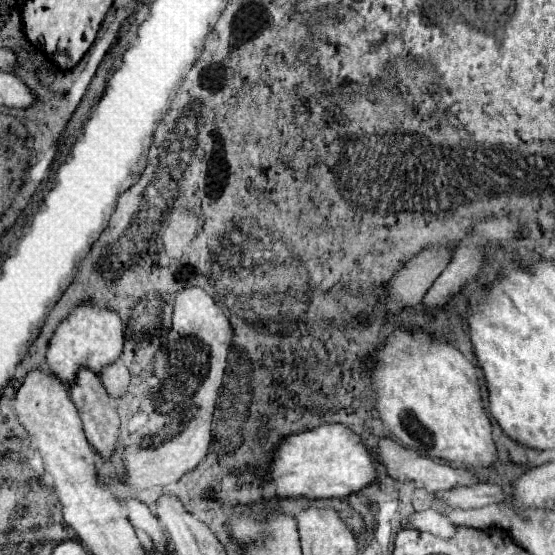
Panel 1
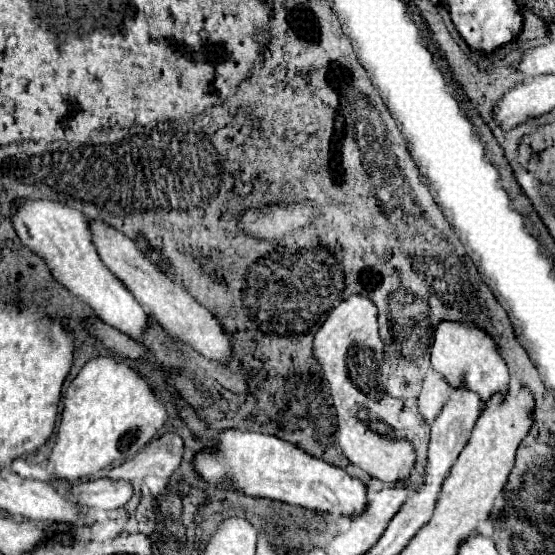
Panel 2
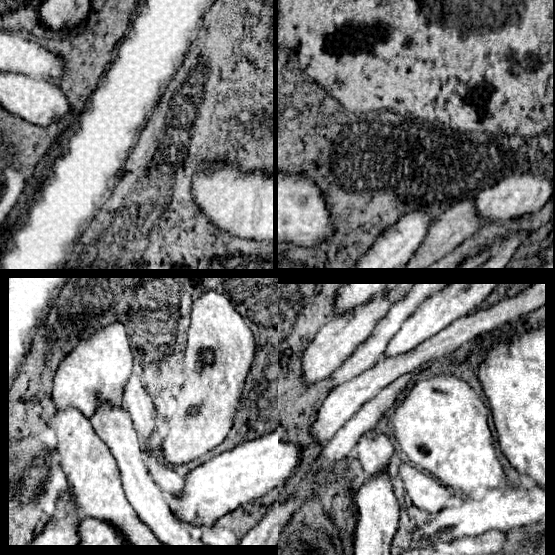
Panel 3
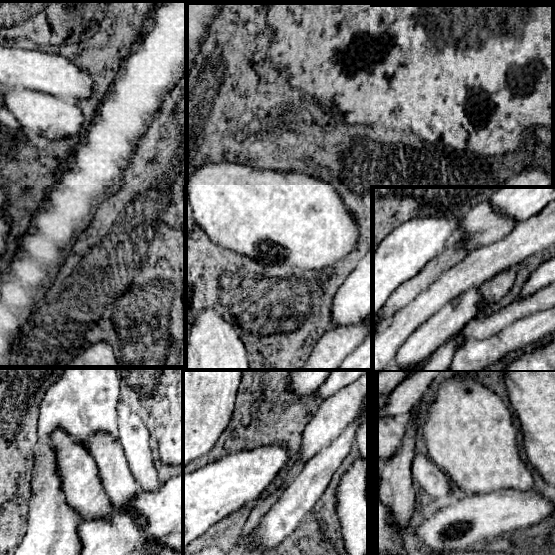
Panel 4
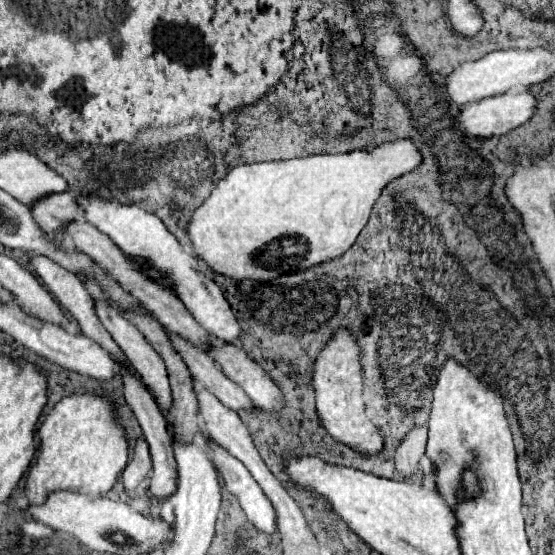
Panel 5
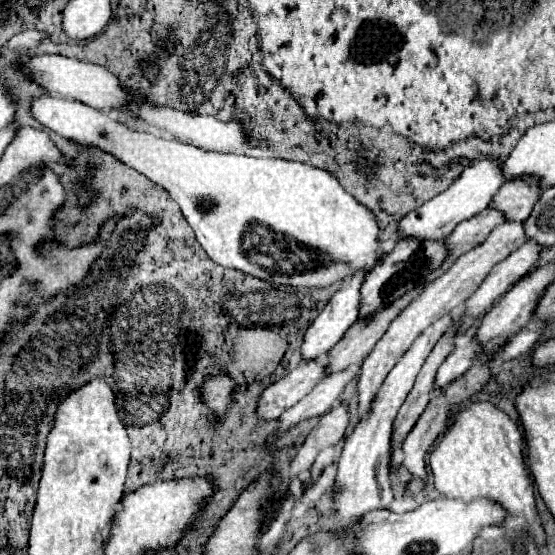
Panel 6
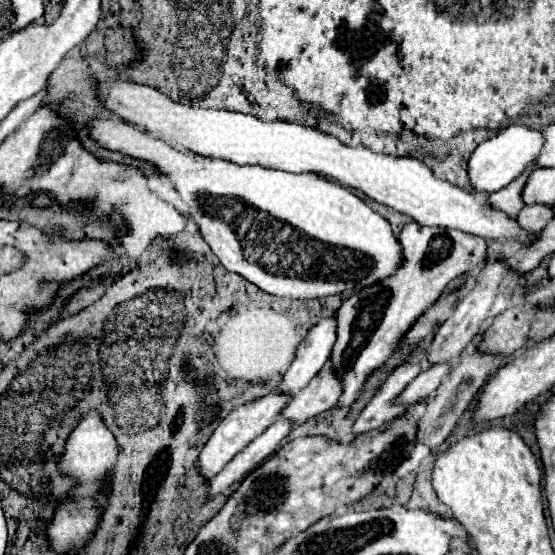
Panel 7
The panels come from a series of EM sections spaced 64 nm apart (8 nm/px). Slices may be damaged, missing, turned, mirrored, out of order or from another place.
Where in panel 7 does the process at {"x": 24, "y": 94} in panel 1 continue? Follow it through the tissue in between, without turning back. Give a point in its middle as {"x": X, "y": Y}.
{"x": 291, "y": 235}

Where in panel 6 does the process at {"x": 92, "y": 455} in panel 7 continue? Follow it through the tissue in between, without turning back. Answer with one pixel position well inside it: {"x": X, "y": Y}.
{"x": 87, "y": 455}

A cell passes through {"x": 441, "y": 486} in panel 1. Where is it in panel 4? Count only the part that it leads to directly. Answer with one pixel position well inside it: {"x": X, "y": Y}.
{"x": 386, "y": 434}

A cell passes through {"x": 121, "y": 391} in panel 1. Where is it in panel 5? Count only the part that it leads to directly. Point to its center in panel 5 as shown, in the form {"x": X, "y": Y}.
{"x": 407, "y": 456}

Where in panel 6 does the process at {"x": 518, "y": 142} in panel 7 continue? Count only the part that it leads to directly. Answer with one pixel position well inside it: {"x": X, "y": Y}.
{"x": 438, "y": 218}

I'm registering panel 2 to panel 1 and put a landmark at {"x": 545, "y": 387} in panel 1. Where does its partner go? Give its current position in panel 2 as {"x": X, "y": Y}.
{"x": 9, "y": 387}

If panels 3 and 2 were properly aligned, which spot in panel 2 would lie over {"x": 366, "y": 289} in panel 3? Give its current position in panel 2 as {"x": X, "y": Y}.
{"x": 178, "y": 283}

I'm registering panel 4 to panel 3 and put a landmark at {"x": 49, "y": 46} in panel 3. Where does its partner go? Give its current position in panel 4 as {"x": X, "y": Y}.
{"x": 52, "y": 58}

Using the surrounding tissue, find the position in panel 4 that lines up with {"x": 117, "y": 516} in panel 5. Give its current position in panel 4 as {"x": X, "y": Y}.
{"x": 445, "y": 517}

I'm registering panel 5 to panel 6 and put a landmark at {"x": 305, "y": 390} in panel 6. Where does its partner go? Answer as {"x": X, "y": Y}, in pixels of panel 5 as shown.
{"x": 249, "y": 390}

